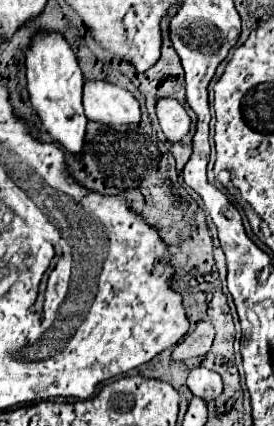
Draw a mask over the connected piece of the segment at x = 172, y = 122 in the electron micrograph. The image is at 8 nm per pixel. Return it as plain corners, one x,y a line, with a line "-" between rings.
157,98
157,118
167,140
181,140
191,126
191,118
175,98

